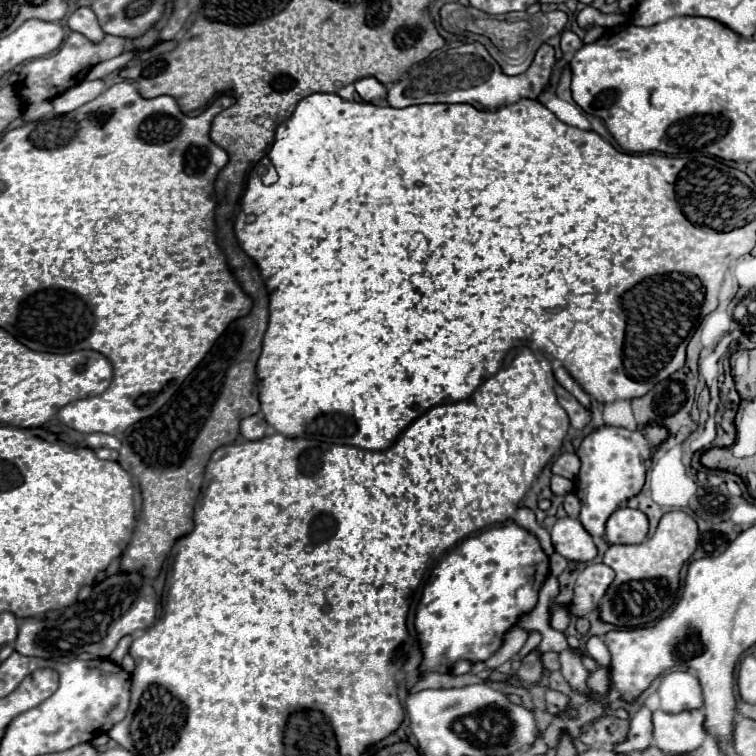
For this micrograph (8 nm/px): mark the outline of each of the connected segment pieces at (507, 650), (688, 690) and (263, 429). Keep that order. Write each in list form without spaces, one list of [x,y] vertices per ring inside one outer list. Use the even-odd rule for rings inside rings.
[[[512,627],[510,631],[508,631],[508,635],[504,637],[504,643],[502,643],[502,647],[486,661],[486,667],[488,669],[498,669],[502,663],[506,663],[506,661],[510,661],[520,649],[522,649],[522,645],[526,643],[526,639],[528,639],[528,633],[522,629],[522,627]]]
[[[688,671],[664,675],[658,687],[658,695],[660,695],[660,709],[666,713],[680,713],[704,707],[698,677]]]
[[[260,415],[246,417],[246,419],[242,419],[242,423],[240,423],[240,433],[242,433],[242,437],[248,439],[248,441],[262,439],[262,437],[266,437],[266,433],[268,433],[268,423],[266,423]]]

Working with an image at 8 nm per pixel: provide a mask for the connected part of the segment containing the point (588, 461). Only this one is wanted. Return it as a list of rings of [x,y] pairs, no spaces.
[[[648,421],[644,427],[640,429],[626,429],[626,427],[598,427],[594,429],[590,435],[586,435],[576,451],[576,455],[580,457],[580,473],[576,477],[576,497],[582,503],[580,509],[580,523],[584,525],[584,529],[592,535],[592,537],[602,537],[606,531],[606,521],[608,517],[628,499],[632,499],[634,495],[638,495],[642,491],[642,485],[646,481],[646,461],[652,457],[652,449],[656,449],[662,441],[666,441],[668,437],[668,429],[664,425],[658,425],[656,421]]]

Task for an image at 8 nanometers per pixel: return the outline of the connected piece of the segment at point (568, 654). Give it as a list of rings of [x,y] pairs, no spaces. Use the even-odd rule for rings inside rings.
[[[562,651],[560,653],[560,671],[574,691],[580,691],[580,693],[588,691],[588,687],[586,687],[588,671],[584,669],[580,655],[574,655],[572,651]]]

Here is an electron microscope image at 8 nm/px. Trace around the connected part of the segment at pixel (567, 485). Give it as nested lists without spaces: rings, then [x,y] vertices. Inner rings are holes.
[[[554,475],[554,477],[552,477],[552,485],[550,485],[550,489],[552,489],[554,495],[566,495],[566,493],[570,493],[570,491],[574,489],[574,483],[572,483],[570,479],[566,479],[566,477]]]

